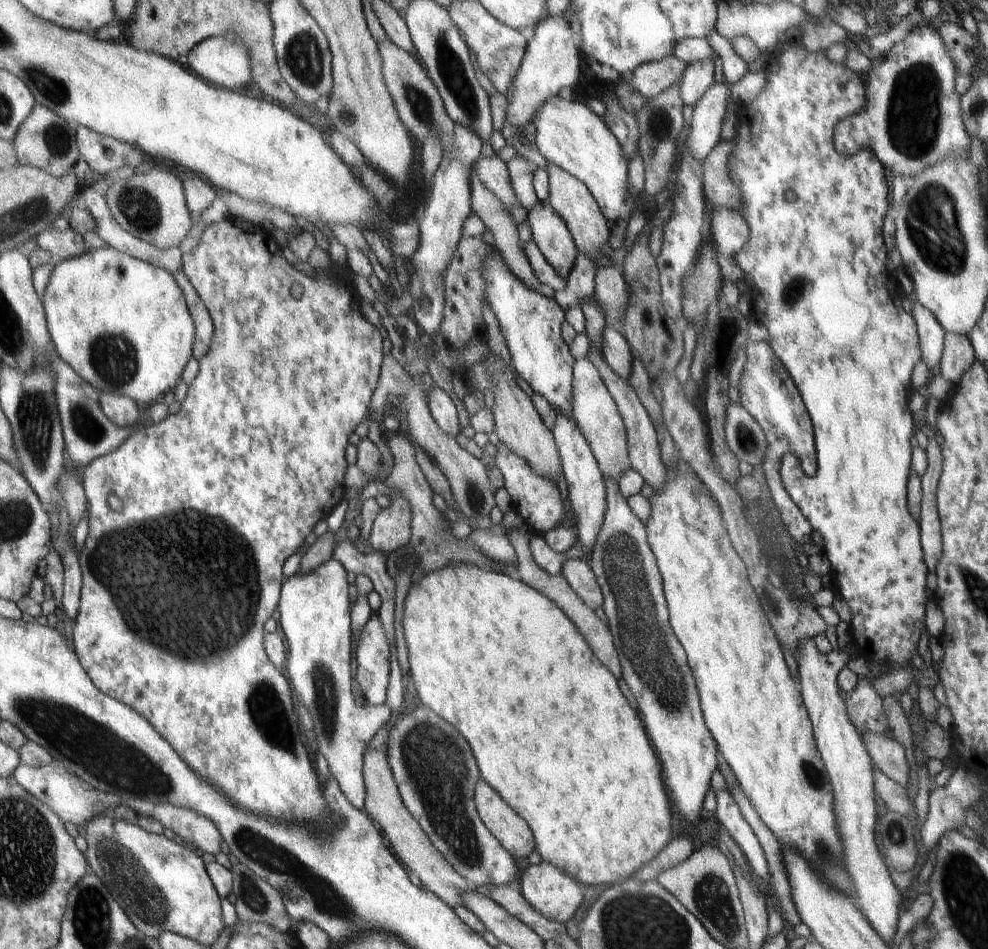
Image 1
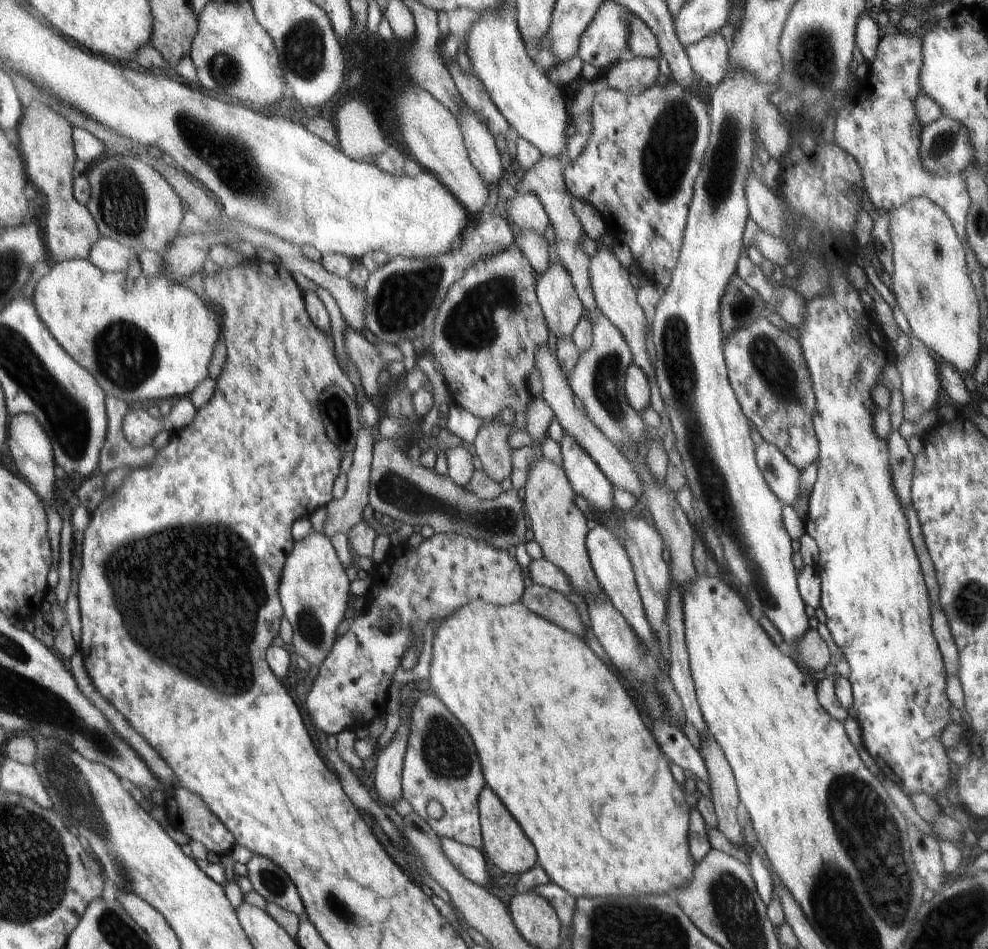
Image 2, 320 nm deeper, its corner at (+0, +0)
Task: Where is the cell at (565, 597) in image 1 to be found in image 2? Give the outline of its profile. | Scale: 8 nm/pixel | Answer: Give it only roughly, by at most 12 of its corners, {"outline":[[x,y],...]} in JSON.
{"outline":[[532,583],[520,602],[534,614],[584,638],[577,607]]}

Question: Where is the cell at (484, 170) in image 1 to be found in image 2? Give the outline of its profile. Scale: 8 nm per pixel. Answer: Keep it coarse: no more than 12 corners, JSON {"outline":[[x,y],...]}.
{"outline":[[516,193],[505,207],[521,231],[544,234],[551,222],[537,196]]}

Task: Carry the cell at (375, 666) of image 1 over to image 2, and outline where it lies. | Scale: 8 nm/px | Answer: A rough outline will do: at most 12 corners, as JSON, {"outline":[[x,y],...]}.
{"outline":[[456,533],[374,571],[306,706],[327,735],[388,710],[428,622],[516,604],[507,551]]}

